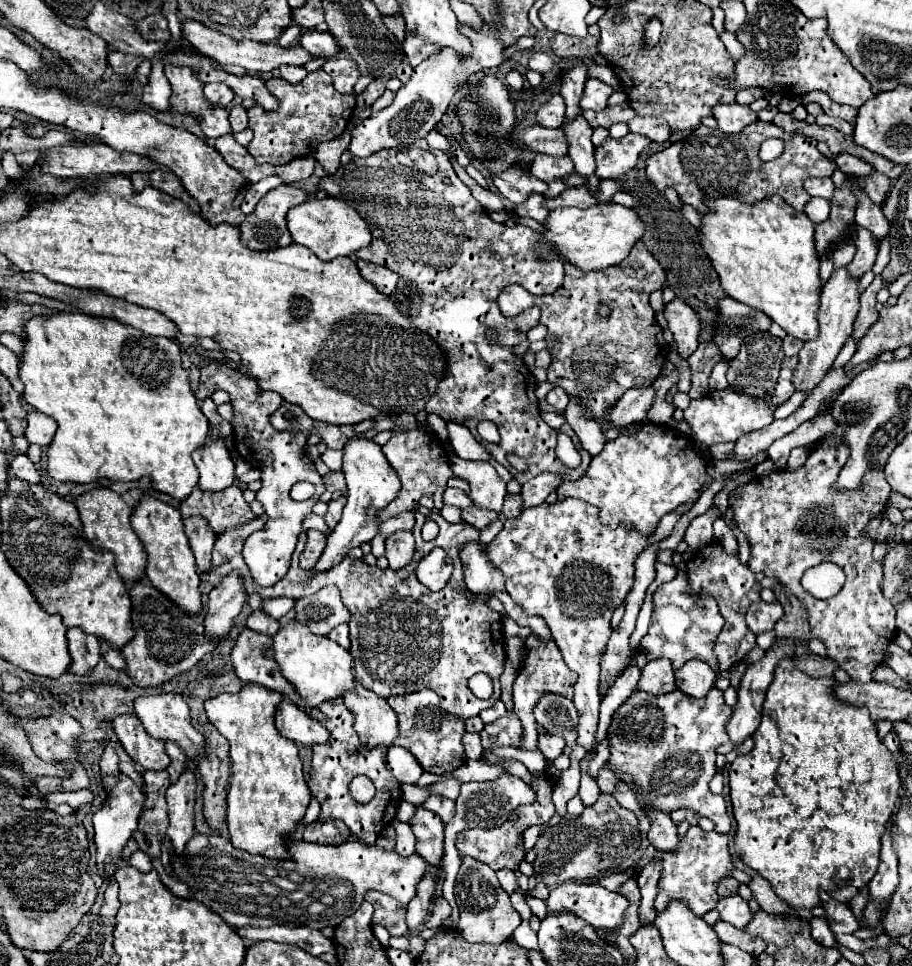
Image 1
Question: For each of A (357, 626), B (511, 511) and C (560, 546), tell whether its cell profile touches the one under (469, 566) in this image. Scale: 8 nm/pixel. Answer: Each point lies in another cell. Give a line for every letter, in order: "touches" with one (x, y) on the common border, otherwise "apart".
A: touches (461, 562)
B: apart
C: touches (494, 564)

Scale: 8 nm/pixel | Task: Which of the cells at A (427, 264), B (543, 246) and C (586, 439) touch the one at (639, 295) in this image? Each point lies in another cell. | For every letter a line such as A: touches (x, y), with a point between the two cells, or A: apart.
A: touches (558, 287)
B: touches (607, 266)
C: touches (578, 401)

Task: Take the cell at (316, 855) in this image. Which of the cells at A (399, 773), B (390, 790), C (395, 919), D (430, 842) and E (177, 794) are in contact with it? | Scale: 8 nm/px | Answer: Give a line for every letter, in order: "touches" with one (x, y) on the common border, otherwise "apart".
A: apart
B: touches (365, 843)
C: touches (387, 895)
D: touches (422, 858)
E: touches (184, 849)

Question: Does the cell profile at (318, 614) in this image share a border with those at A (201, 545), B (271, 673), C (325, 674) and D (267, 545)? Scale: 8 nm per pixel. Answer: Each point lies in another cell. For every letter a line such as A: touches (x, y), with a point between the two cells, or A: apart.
A: apart
B: apart
C: touches (309, 628)
D: apart

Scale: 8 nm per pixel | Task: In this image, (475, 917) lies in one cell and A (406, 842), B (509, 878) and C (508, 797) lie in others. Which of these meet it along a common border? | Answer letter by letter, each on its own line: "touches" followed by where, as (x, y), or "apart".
A: apart
B: touches (500, 884)
C: touches (454, 892)

